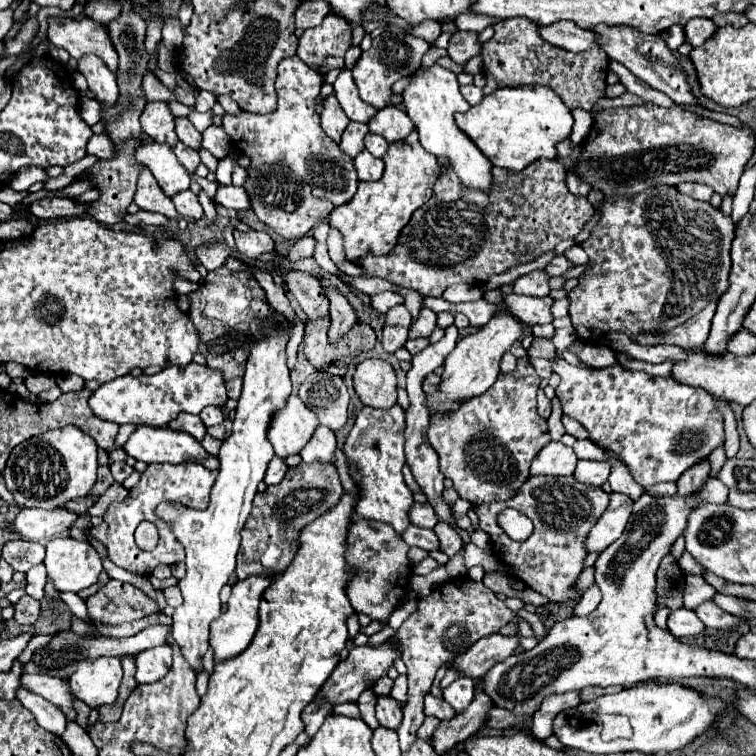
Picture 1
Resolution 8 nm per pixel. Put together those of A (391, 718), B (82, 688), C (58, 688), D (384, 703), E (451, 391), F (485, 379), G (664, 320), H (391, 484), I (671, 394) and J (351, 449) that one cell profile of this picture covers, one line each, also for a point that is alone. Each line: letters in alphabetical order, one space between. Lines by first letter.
A D
B
C
E F
G
H J
I

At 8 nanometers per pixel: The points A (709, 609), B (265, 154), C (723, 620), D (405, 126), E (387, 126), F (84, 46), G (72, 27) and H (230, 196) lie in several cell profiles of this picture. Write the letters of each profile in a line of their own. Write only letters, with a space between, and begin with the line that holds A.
A C
B
D E
F G
H

